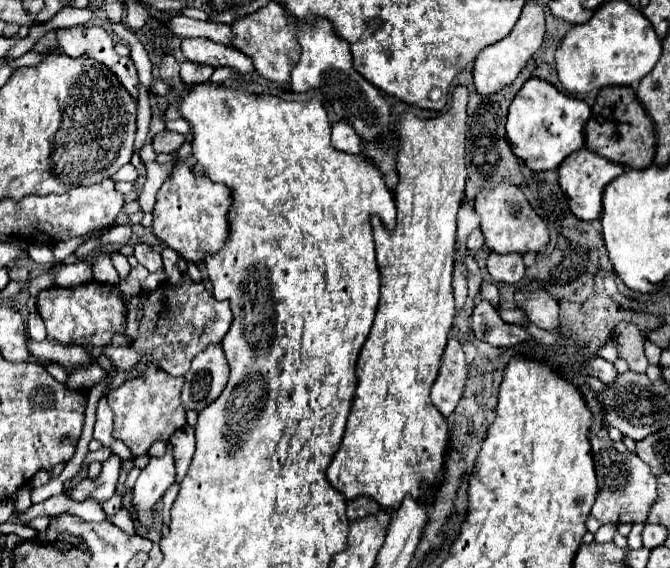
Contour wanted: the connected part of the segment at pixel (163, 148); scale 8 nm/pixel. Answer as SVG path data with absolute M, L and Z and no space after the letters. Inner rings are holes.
M163 130L155 136L153 140L153 148L157 154L165 154L165 152L175 152L183 146L185 142L185 136L183 134L177 134L177 132L169 132L169 130Z

